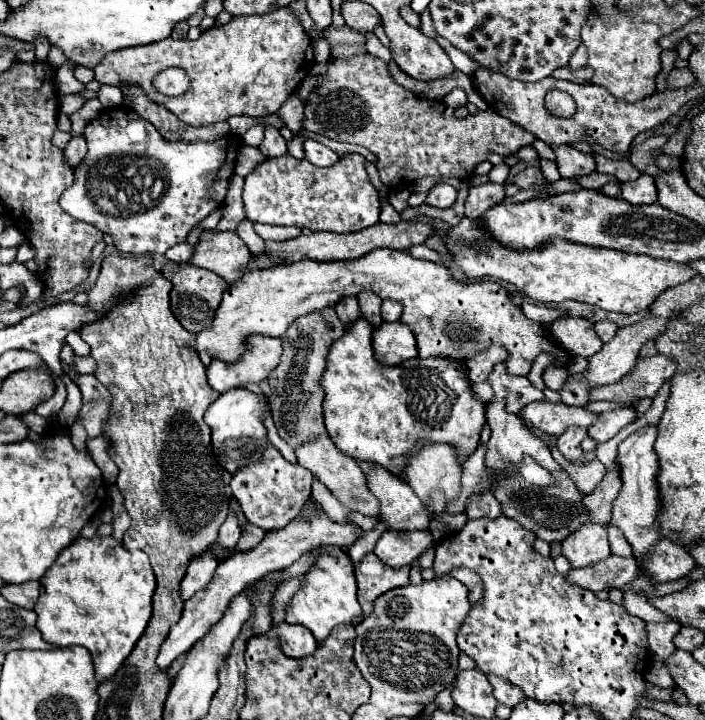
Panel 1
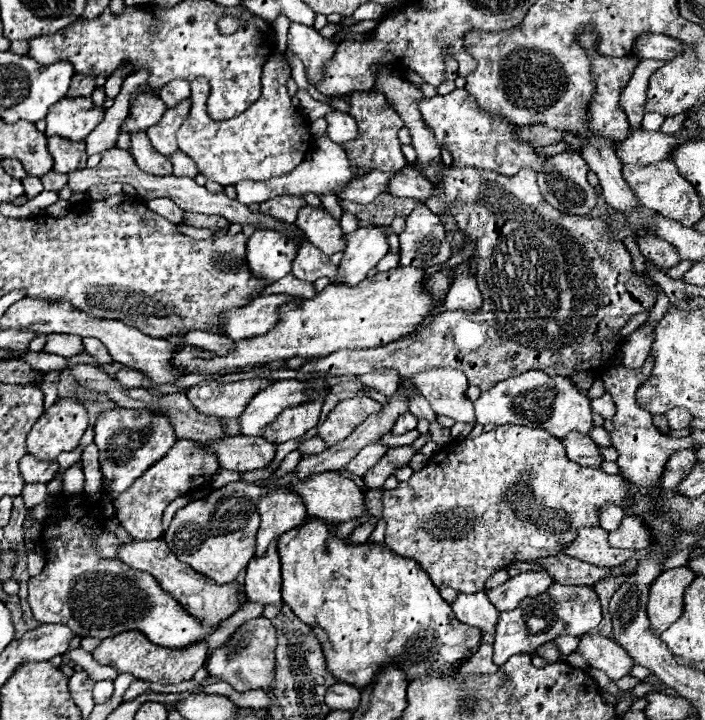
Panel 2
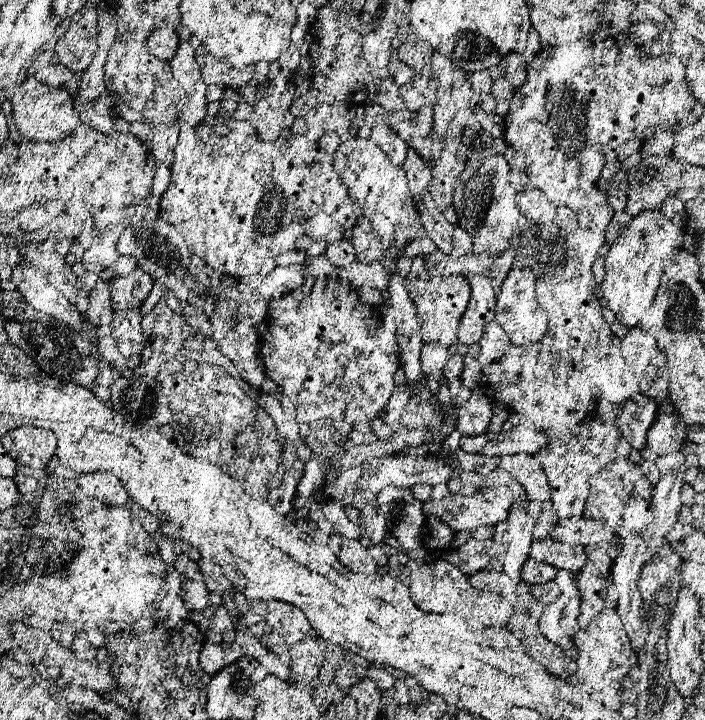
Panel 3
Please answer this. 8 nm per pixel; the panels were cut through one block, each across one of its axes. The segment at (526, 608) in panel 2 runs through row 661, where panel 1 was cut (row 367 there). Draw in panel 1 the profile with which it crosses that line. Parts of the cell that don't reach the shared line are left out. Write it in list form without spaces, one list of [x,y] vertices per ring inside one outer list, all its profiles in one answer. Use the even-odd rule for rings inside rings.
[[[504,362],[494,366],[488,382],[494,388],[494,400],[506,400],[506,410],[514,414],[518,414],[526,404],[544,398],[544,392],[536,388],[528,376],[508,374]]]

